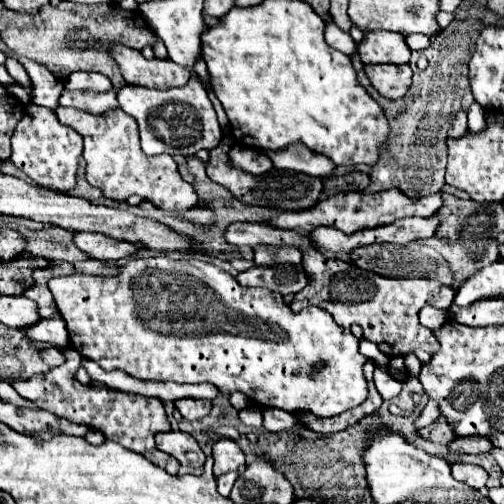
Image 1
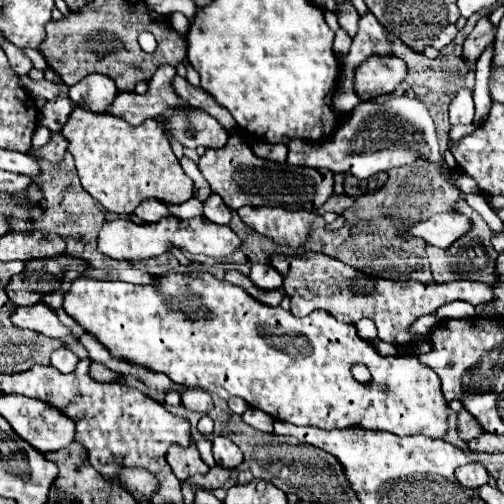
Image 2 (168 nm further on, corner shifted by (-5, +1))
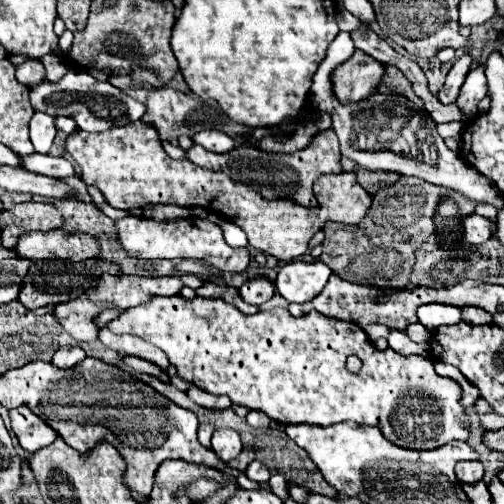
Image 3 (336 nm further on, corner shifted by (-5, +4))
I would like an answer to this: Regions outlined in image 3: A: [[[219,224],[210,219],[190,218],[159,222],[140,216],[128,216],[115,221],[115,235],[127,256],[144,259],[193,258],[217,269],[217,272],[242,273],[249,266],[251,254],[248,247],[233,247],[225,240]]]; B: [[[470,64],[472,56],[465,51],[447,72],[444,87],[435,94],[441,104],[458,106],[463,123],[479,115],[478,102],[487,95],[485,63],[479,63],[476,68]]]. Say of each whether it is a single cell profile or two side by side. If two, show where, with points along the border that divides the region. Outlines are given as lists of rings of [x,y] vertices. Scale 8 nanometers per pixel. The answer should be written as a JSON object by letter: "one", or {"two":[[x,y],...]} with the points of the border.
{"A":"one","B":{"two":[[471,68],[465,75],[459,88],[455,103]]}}

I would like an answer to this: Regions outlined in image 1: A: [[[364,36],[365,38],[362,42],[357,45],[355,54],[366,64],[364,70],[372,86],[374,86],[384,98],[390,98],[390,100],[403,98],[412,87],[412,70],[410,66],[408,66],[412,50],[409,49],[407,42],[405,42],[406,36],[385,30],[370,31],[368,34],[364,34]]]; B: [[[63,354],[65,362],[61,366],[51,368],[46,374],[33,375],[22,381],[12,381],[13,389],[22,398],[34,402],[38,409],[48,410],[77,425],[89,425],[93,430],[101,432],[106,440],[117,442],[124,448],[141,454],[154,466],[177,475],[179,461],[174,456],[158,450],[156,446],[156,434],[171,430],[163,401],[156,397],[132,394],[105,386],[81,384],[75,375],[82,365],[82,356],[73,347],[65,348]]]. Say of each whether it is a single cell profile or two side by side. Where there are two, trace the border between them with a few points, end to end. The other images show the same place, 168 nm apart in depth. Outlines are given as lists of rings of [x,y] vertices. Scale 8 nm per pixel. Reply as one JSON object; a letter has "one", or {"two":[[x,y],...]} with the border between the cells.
{"A":{"two":[[407,64],[377,63],[366,65]]},"B":"one"}

